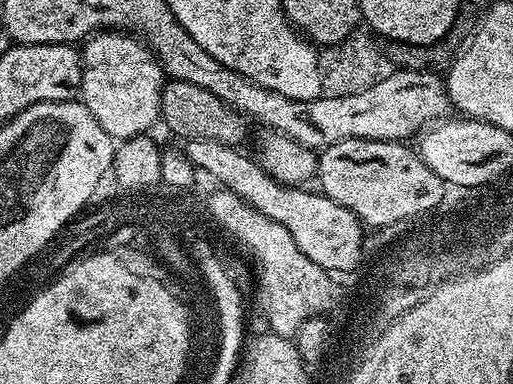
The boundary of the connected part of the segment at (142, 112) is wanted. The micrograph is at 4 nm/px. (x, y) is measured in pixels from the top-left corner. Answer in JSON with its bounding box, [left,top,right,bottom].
[80,29,167,141]

